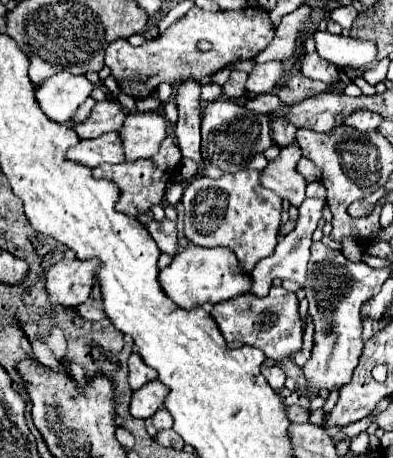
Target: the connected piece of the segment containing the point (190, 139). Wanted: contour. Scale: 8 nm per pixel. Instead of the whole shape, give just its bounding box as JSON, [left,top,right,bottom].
[176,78,202,164]

